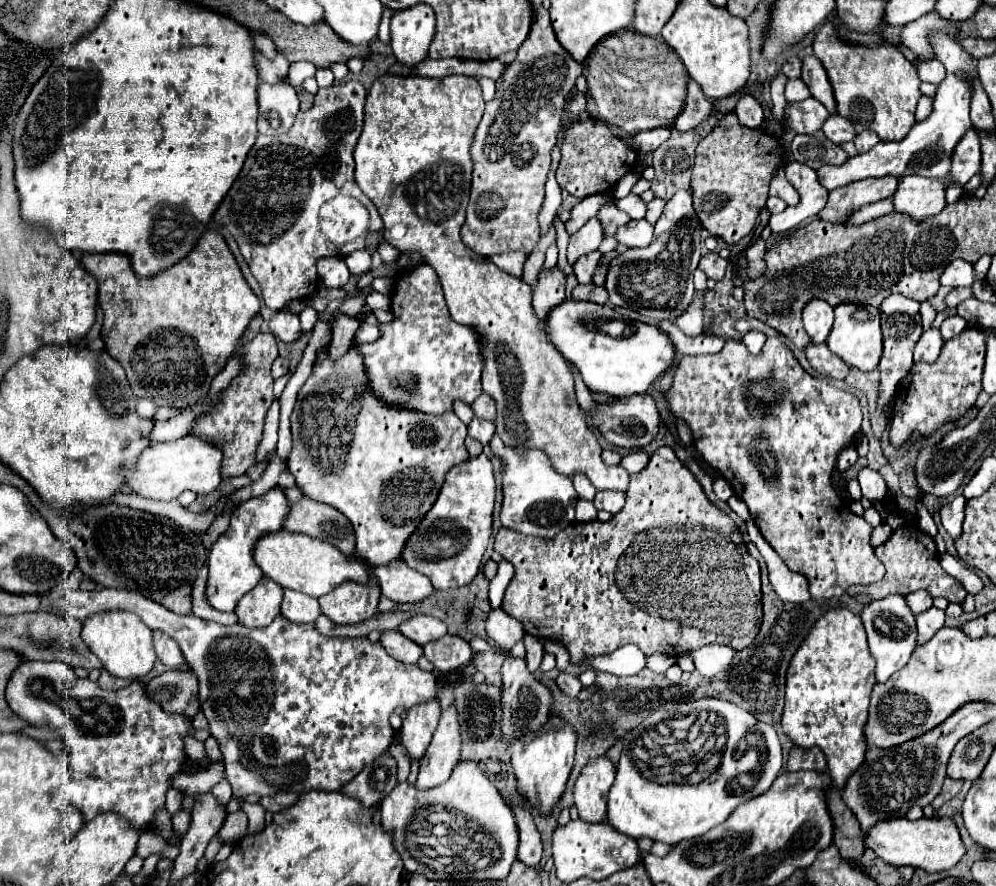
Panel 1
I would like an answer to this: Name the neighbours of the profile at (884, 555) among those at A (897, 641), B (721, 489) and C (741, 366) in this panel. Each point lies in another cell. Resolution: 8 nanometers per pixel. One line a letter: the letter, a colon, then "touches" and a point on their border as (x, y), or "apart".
A: touches (885, 596)
B: apart
C: touches (873, 582)

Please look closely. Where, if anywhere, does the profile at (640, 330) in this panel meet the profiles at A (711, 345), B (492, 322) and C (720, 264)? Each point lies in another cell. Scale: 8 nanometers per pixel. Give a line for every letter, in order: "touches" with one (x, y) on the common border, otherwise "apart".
A: touches (669, 337)
B: touches (554, 345)
C: apart

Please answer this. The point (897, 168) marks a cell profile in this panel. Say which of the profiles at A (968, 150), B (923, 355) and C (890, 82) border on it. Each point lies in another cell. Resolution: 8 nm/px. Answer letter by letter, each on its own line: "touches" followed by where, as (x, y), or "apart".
A: touches (954, 149)
B: apart
C: touches (898, 139)

